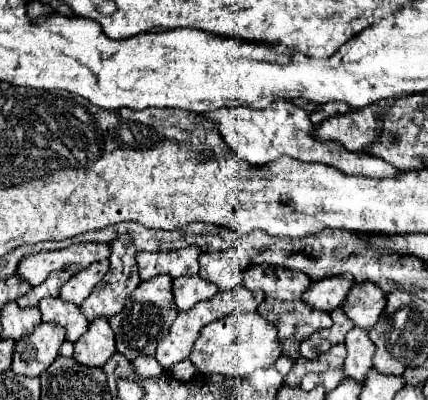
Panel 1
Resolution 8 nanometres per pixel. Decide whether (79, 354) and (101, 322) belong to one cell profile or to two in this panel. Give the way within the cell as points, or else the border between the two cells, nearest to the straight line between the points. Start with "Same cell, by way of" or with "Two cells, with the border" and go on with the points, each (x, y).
Same cell, by way of (86, 353)

